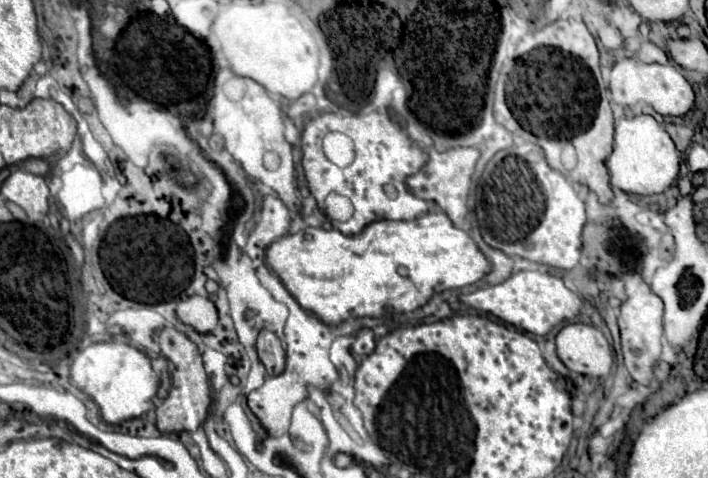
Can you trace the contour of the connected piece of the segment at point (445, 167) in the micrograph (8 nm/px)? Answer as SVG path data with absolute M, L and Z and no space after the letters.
M450 149L444 153L428 151L426 165L418 173L414 173L406 179L406 187L410 189L410 193L414 193L426 201L434 201L436 207L440 211L444 211L456 227L460 227L468 215L466 201L468 201L470 179L472 179L478 155L480 155L478 149Z

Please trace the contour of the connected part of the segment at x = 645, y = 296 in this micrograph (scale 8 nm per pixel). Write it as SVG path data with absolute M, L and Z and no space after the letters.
M628 271L624 275L620 275L622 283L624 283L624 291L626 291L626 301L622 303L622 313L618 317L618 327L620 327L620 337L622 337L622 353L624 353L624 361L626 367L632 375L632 379L640 385L648 385L648 381L652 379L652 367L656 363L656 359L660 357L662 345L660 345L660 337L662 337L662 299L650 291L648 283L642 279L642 275L638 271Z

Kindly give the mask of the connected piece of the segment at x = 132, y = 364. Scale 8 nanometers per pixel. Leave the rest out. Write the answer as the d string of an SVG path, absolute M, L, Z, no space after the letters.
M92 343L78 351L72 361L70 377L78 389L94 399L106 423L116 425L126 419L142 417L154 405L150 399L158 391L158 375L152 371L150 359L132 345L124 343Z

